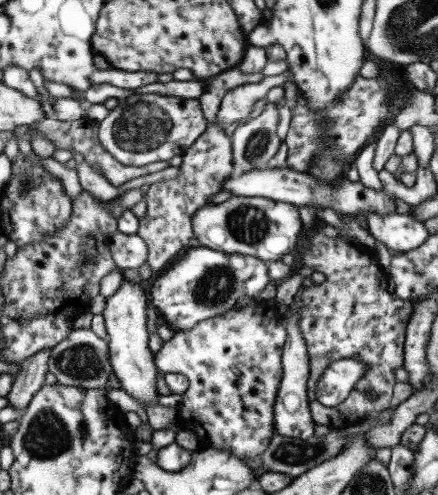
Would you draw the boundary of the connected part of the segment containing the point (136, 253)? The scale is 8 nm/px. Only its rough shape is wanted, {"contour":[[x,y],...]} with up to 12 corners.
{"contour":[[117,231],[109,248],[121,270],[148,260],[148,246],[138,235]]}

